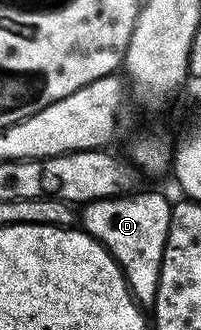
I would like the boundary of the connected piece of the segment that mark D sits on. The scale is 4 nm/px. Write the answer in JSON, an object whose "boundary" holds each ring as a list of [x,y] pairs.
{"boundary":[[[143,191],[85,203],[78,219],[83,230],[108,248],[109,253],[115,257],[116,264],[123,269],[124,278],[127,279],[128,286],[132,288],[137,300],[147,305],[156,298],[156,283],[160,279],[164,247],[168,243],[173,204],[168,203],[167,197],[160,191]]]}

